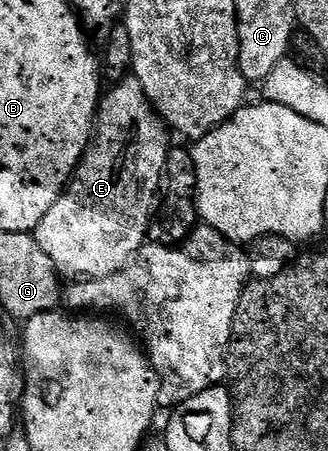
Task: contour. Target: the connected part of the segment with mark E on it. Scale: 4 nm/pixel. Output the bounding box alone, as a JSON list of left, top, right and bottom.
[32,76,171,279]

